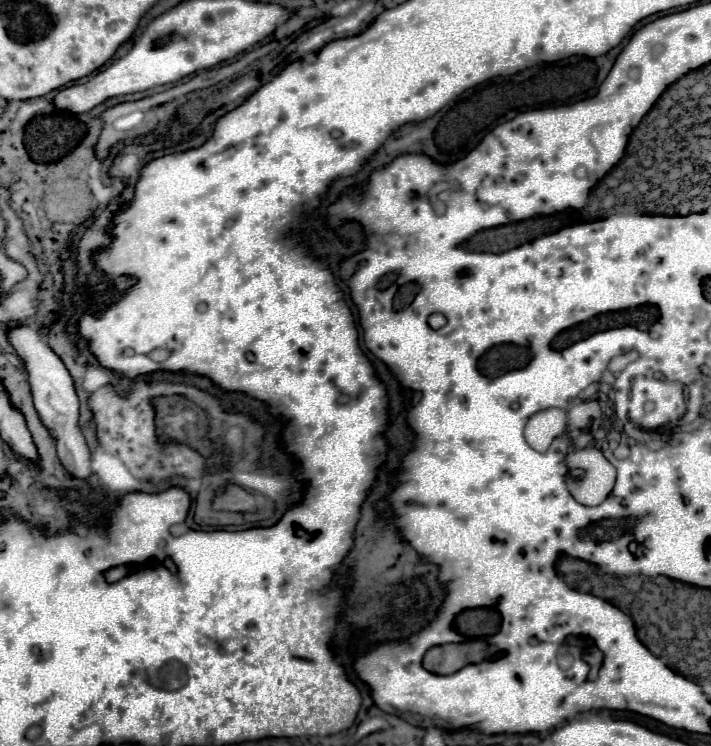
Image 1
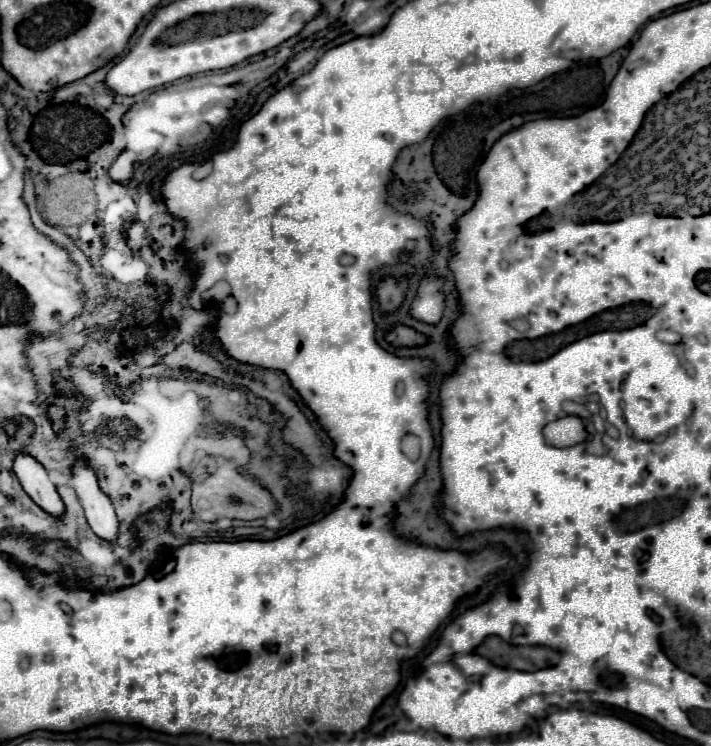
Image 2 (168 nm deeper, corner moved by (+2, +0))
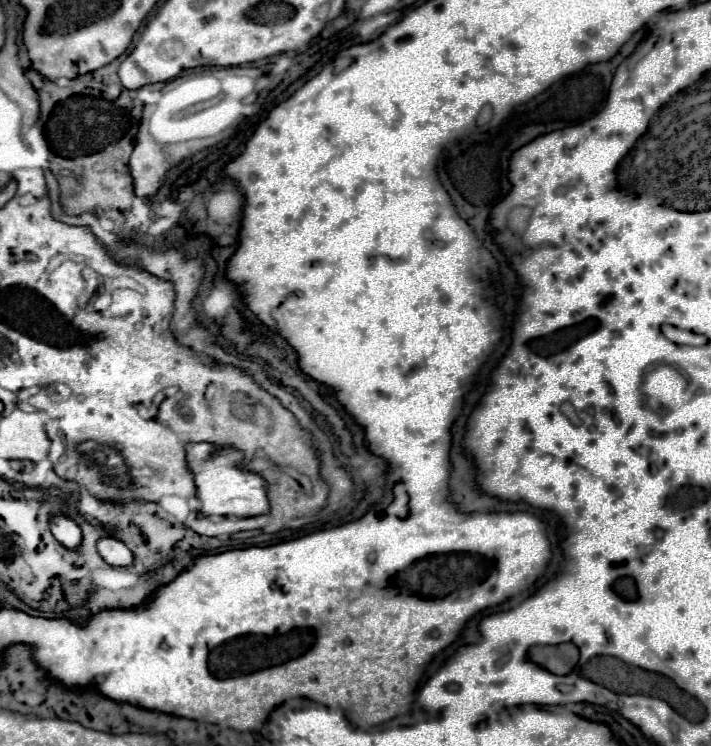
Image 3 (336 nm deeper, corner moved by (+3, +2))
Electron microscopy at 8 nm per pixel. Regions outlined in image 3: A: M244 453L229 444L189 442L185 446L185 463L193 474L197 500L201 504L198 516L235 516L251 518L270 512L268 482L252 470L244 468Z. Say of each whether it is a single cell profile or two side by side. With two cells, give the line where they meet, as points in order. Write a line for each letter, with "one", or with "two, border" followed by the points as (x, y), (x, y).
A: one

